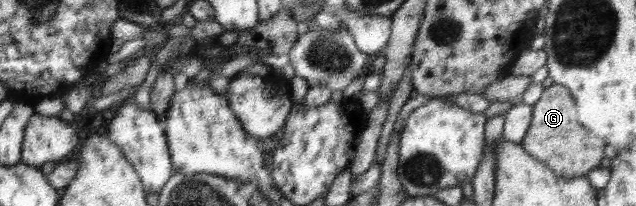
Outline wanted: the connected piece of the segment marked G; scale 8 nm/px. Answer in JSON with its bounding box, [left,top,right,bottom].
[520,83,607,178]

